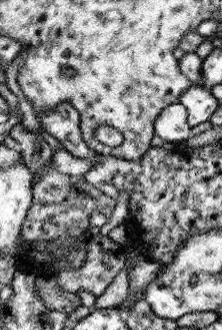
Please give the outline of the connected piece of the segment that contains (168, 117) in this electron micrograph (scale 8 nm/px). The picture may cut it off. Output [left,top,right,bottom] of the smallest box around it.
[155,102,191,142]

